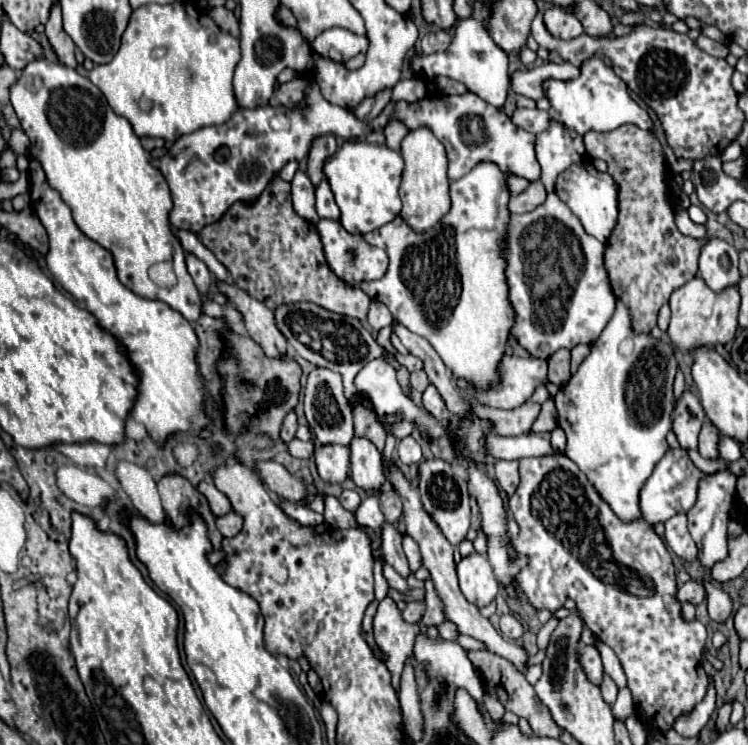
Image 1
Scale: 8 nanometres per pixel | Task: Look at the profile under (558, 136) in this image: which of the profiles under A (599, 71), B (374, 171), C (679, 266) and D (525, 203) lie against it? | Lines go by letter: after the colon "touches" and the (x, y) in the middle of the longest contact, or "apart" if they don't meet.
A: touches (567, 127)
B: apart
C: touches (584, 146)
D: touches (543, 185)

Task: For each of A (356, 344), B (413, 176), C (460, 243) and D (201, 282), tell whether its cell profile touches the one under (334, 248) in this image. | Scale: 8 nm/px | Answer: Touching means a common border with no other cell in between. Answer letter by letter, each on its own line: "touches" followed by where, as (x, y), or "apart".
A: apart
B: apart
C: touches (386, 255)
D: apart

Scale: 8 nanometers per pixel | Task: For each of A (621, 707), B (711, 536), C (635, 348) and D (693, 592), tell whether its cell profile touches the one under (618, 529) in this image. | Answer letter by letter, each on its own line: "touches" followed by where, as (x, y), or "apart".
A: touches (632, 698)
B: apart
C: touches (597, 491)
D: touches (676, 598)

